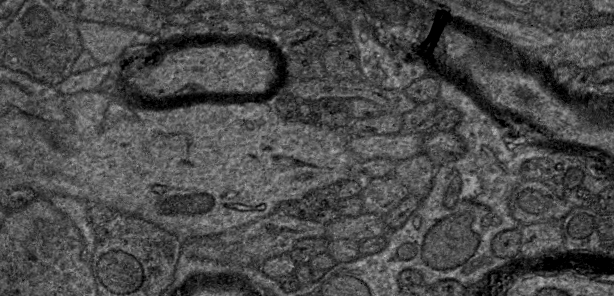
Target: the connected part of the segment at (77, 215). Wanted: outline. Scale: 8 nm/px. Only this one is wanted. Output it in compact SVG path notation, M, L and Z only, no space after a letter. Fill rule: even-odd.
M60 194L44 197L46 197L56 209L69 217L77 227L84 242L82 258L87 262L91 262L96 248L96 227L93 226L89 218L90 204L80 199Z

